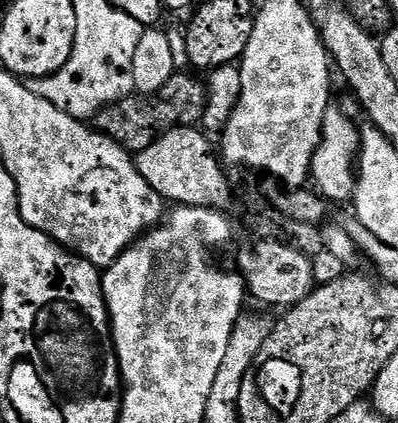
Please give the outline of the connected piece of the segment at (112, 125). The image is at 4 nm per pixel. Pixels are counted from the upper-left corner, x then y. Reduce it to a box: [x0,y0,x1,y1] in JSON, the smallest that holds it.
[93,71,207,155]

